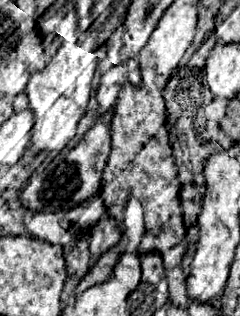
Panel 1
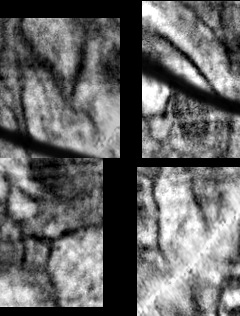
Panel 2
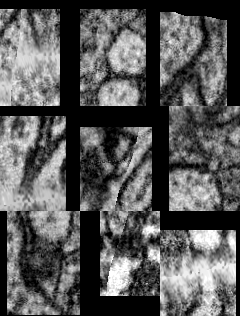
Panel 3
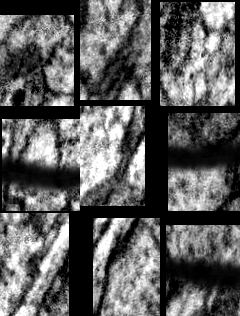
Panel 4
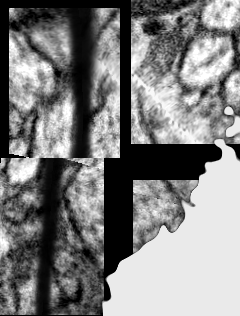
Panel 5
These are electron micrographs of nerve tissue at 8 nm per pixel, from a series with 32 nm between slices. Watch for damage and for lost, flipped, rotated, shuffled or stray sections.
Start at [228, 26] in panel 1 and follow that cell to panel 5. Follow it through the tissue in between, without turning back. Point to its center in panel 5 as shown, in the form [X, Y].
[227, 12]

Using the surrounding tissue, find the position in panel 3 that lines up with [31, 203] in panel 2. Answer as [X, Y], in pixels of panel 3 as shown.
[231, 131]

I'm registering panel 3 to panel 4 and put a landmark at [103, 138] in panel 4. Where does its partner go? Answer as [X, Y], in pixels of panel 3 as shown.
[9, 155]

